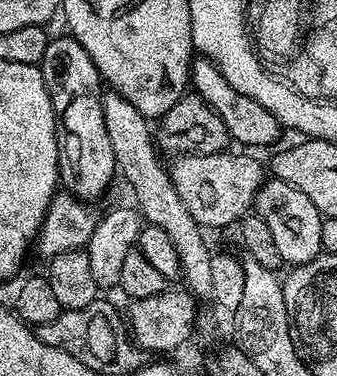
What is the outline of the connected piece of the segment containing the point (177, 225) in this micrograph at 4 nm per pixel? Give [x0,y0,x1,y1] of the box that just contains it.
[100,92,213,299]

